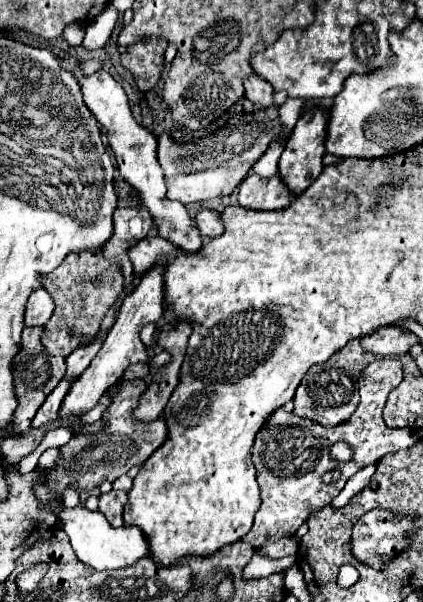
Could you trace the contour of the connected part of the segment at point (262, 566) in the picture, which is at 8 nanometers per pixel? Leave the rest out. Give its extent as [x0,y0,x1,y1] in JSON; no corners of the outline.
[245,552,293,578]

